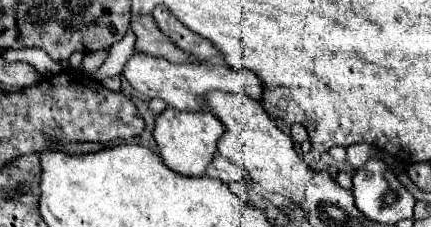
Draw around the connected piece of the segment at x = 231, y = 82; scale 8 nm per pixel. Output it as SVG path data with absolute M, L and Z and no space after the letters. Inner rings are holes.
M133 54L125 68L123 76L129 84L149 98L163 98L171 108L177 110L203 110L207 108L207 92L223 90L223 92L239 92L247 94L253 100L263 98L263 80L253 70L233 70L227 64L211 64L211 62L183 62L175 64L165 58L149 56L149 54Z

